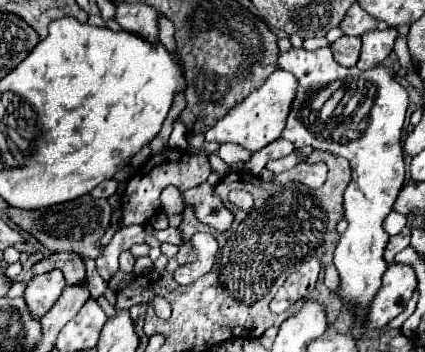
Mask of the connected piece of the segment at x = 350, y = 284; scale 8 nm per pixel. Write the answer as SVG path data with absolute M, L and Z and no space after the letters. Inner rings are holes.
M291 48L289 52L279 52L277 68L291 72L297 78L297 92L295 100L291 104L291 112L287 116L287 124L283 128L281 138L295 144L295 148L311 146L321 148L327 152L333 152L337 156L343 156L351 164L351 184L345 192L345 220L349 222L347 230L341 234L341 240L335 248L335 266L341 276L341 288L337 294L343 300L355 300L357 310L365 312L367 304L375 296L375 292L381 288L381 276L387 270L387 262L383 258L383 250L387 246L389 234L383 230L383 220L387 218L387 212L393 210L393 204L397 200L399 190L405 182L405 162L403 162L403 148L401 148L401 132L405 122L405 112L409 106L409 94L407 90L395 80L395 72L389 66L379 66L371 70L359 70L359 68L345 68L339 66L333 56L331 48L319 48L315 52L307 52L303 48ZM313 98L335 98L335 106L325 108L313 108Z

